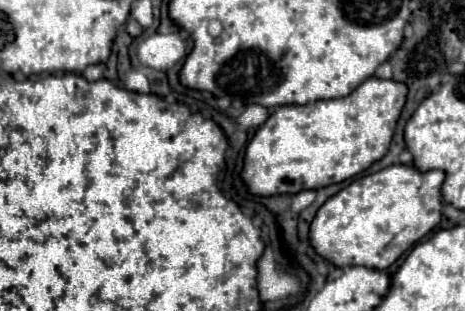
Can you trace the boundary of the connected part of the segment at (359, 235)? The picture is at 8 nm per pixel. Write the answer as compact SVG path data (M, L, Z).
M391 165L343 187L325 201L311 223L313 249L337 267L363 265L387 269L441 221L443 171L419 171L413 165Z

